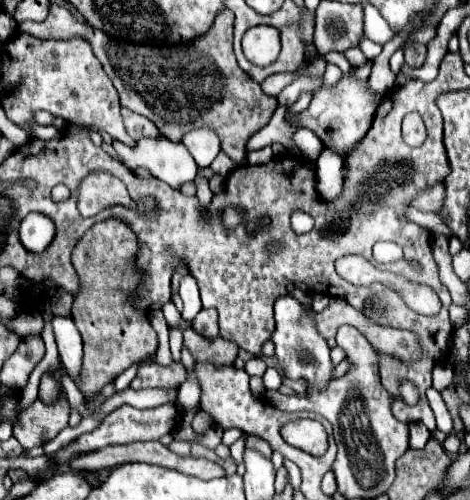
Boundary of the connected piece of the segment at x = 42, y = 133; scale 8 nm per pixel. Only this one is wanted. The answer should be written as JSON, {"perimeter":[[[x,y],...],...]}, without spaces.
{"perimeter":[[[34,123],[33,130],[35,133],[35,137],[42,140],[50,140],[54,138],[57,134],[59,134],[59,130],[51,125],[39,125]]]}

